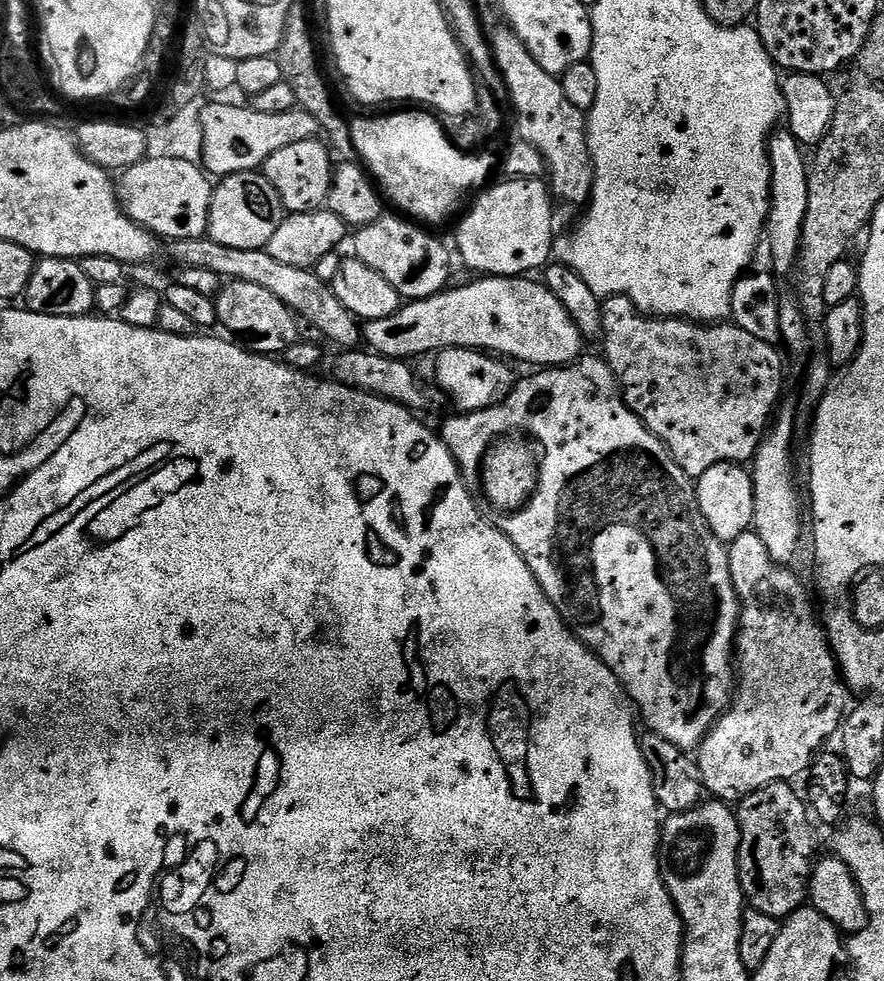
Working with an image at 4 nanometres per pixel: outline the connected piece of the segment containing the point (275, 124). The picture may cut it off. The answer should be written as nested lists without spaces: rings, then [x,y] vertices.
[[[204,104],[200,110],[204,155],[202,164],[213,177],[223,178],[239,172],[255,172],[282,146],[311,140],[317,135],[318,122],[297,106],[286,114],[258,114],[251,106]]]

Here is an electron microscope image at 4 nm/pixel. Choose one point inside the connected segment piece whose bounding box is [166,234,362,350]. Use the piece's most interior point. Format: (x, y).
(309, 298)

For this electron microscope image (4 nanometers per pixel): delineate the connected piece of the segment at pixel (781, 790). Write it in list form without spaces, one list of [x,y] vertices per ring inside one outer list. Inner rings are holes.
[[[788,782],[762,786],[738,804],[740,885],[744,899],[778,921],[805,907],[814,865],[810,808],[805,797],[800,797],[792,787]]]

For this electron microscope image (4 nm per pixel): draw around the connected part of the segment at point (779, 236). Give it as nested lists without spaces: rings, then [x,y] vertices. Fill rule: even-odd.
[[[778,128],[768,140],[768,157],[771,162],[771,196],[768,218],[765,224],[766,244],[770,246],[773,271],[787,277],[794,268],[808,208],[808,162],[802,156],[803,149],[786,128]]]

